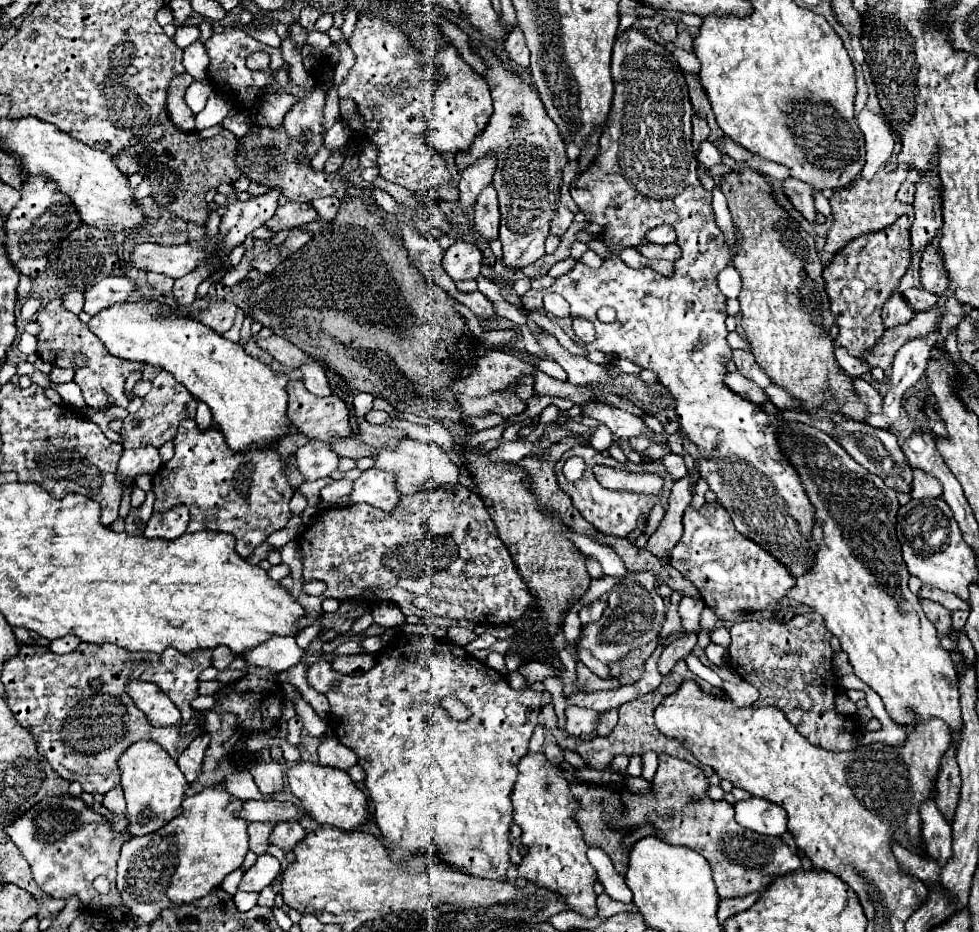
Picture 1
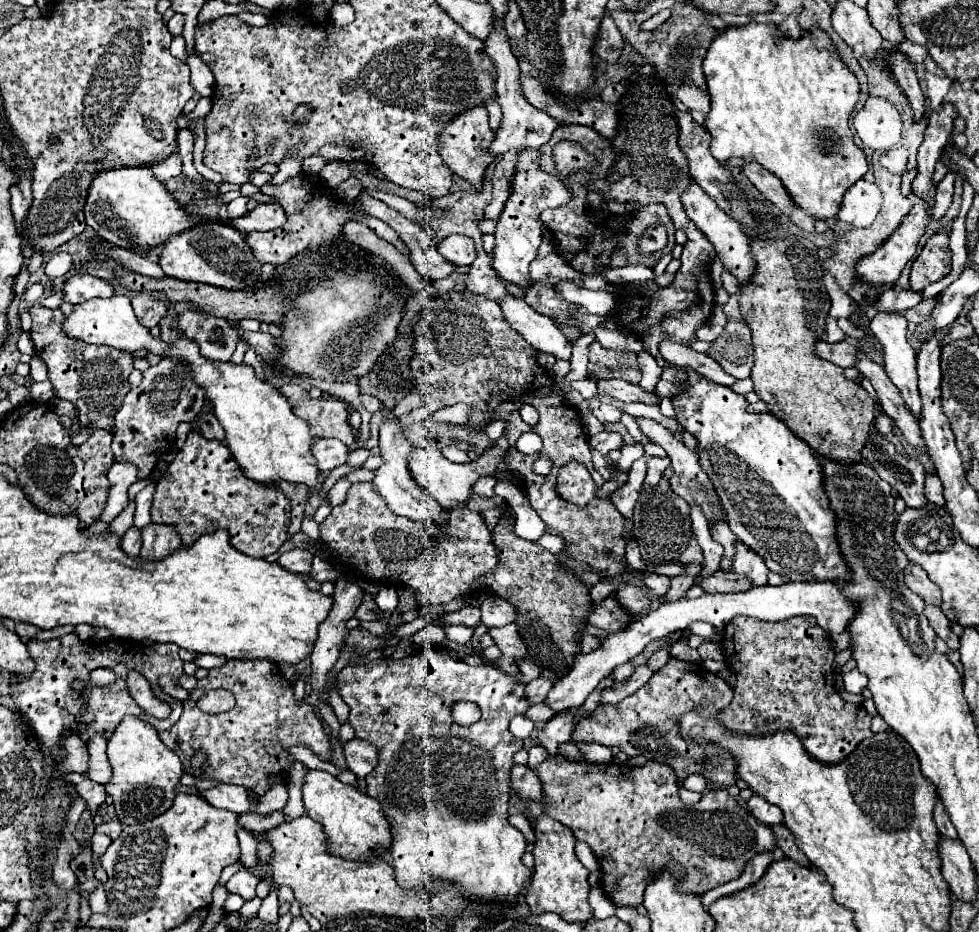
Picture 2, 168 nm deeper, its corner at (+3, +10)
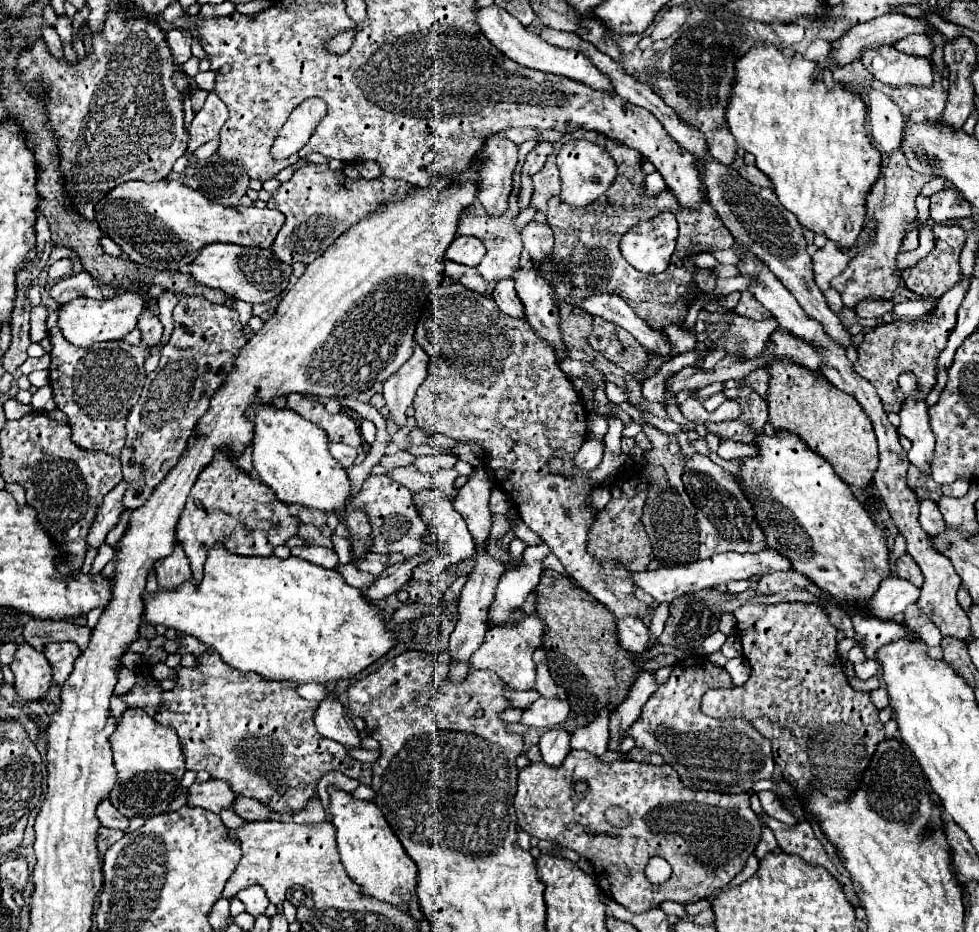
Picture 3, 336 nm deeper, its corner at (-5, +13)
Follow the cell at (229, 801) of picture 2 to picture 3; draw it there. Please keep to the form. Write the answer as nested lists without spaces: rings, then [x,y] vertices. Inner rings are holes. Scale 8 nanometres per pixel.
[[[208,780],[202,784],[194,782],[188,788],[188,804],[200,806],[214,814],[220,814],[222,810],[230,808],[234,798],[236,798],[236,792],[226,780]]]

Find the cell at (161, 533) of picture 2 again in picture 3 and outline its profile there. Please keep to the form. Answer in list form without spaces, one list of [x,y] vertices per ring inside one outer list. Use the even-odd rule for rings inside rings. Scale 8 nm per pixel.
[[[174,544],[174,550],[168,558],[162,558],[154,564],[156,576],[158,576],[158,586],[160,588],[176,588],[184,580],[192,576],[190,572],[190,560],[184,554],[182,544]]]

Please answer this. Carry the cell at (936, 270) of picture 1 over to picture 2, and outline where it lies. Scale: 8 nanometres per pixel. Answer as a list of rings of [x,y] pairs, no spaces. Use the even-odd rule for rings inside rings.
[[[948,233],[932,235],[922,253],[914,259],[910,271],[910,289],[922,291],[926,285],[946,277],[952,271],[952,253],[948,247]]]

